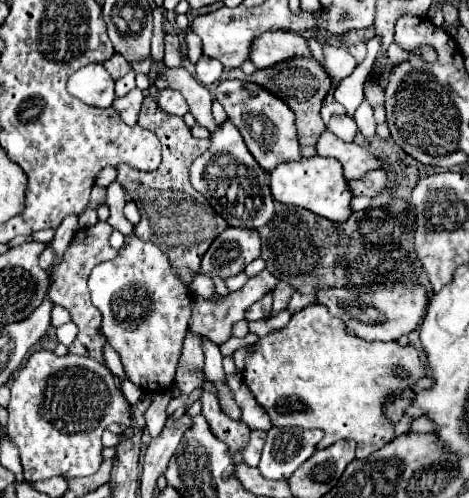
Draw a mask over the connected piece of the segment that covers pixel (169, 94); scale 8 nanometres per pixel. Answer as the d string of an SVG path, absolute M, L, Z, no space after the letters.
M167 88L167 90L163 90L163 92L153 90L153 92L151 92L151 96L157 100L159 108L161 108L161 110L165 110L165 112L169 112L169 114L183 116L183 114L189 110L189 106L187 106L185 98L183 98L183 96L181 96L181 92L177 92L177 90L171 90L171 88Z

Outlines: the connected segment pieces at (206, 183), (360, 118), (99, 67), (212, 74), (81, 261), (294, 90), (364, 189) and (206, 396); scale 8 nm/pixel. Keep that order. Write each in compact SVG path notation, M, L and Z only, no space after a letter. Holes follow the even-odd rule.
M227 118L213 134L211 146L205 150L191 166L191 184L197 192L201 192L213 210L229 224L237 228L261 228L265 226L273 212L273 198L269 192L269 178L259 168L251 152L247 150L241 132ZM221 188L227 188L221 192Z
M363 100L363 102L359 104L359 108L357 108L353 120L355 120L355 124L359 126L359 130L361 130L361 134L363 134L365 138L375 136L375 126L377 126L377 124L375 124L375 118L373 118L373 106L371 106L367 100Z
M89 64L77 70L69 78L67 90L71 96L95 108L109 108L115 100L115 80L103 64Z
M201 56L199 62L195 64L197 68L197 80L203 84L203 86L211 86L215 82L221 80L221 74L223 74L223 64L215 58L207 58L207 56Z
M97 222L91 228L79 230L73 236L69 248L65 250L63 262L53 270L53 276L51 276L53 282L51 282L51 288L49 288L49 298L53 300L53 304L67 308L69 314L71 314L71 320L79 326L77 340L71 344L69 352L79 354L79 356L89 356L89 358L95 358L95 360L101 360L101 362L103 362L101 348L105 346L107 340L101 332L101 312L91 304L91 296L89 296L89 290L87 290L87 278L89 278L89 272L97 264L113 260L117 256L117 250L111 248L111 244L109 244L111 232L113 232L113 228L107 222Z
M311 56L311 58L297 58L293 64L289 62L287 66L275 66L269 70L257 70L253 76L245 76L241 72L241 76L237 76L239 68L229 70L227 78L245 78L249 82L261 84L263 88L267 88L269 92L275 92L279 98L283 98L287 102L287 106L295 112L297 116L297 134L299 134L299 142L303 146L315 146L317 144L317 136L321 136L321 132L325 132L325 124L321 120L321 106L323 100L331 88L331 80L327 76L327 72L323 70L323 66Z
M373 170L361 180L351 180L349 188L353 196L377 196L381 190L387 188L387 172L385 170Z
M203 392L201 396L201 406L203 406L203 416L211 428L211 432L225 442L227 446L241 446L245 436L243 430L249 430L249 426L243 420L231 420L219 406L219 400L213 392Z

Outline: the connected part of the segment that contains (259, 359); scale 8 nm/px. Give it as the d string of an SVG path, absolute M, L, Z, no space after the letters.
M311 304L295 312L285 328L257 340L243 370L245 384L269 414L273 426L297 426L301 430L321 428L325 432L325 438L319 442L319 448L327 448L343 438L355 440L357 458L369 456L395 438L395 426L387 418L385 406L403 390L417 384L417 380L423 376L427 376L427 372L419 358L419 352L413 346L401 346L399 342L367 342L351 336L347 334L345 324L339 318L331 316L321 304Z

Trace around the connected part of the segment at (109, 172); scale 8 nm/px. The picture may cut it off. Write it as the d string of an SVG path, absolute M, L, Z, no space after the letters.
M107 166L98 174L95 180L95 186L99 186L99 188L107 188L107 186L109 186L109 184L116 179L116 176L116 168Z

